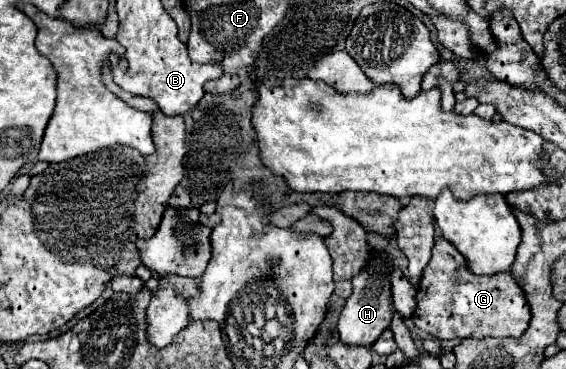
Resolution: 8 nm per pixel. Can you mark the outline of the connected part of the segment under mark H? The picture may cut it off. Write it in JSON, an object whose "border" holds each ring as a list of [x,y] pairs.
{"border":[[[373,248],[367,266],[353,278],[353,294],[347,298],[345,308],[337,322],[339,338],[345,340],[345,344],[371,346],[379,338],[379,334],[391,324],[395,310],[391,300],[391,282],[389,282],[391,270],[393,270],[393,260]]]}

